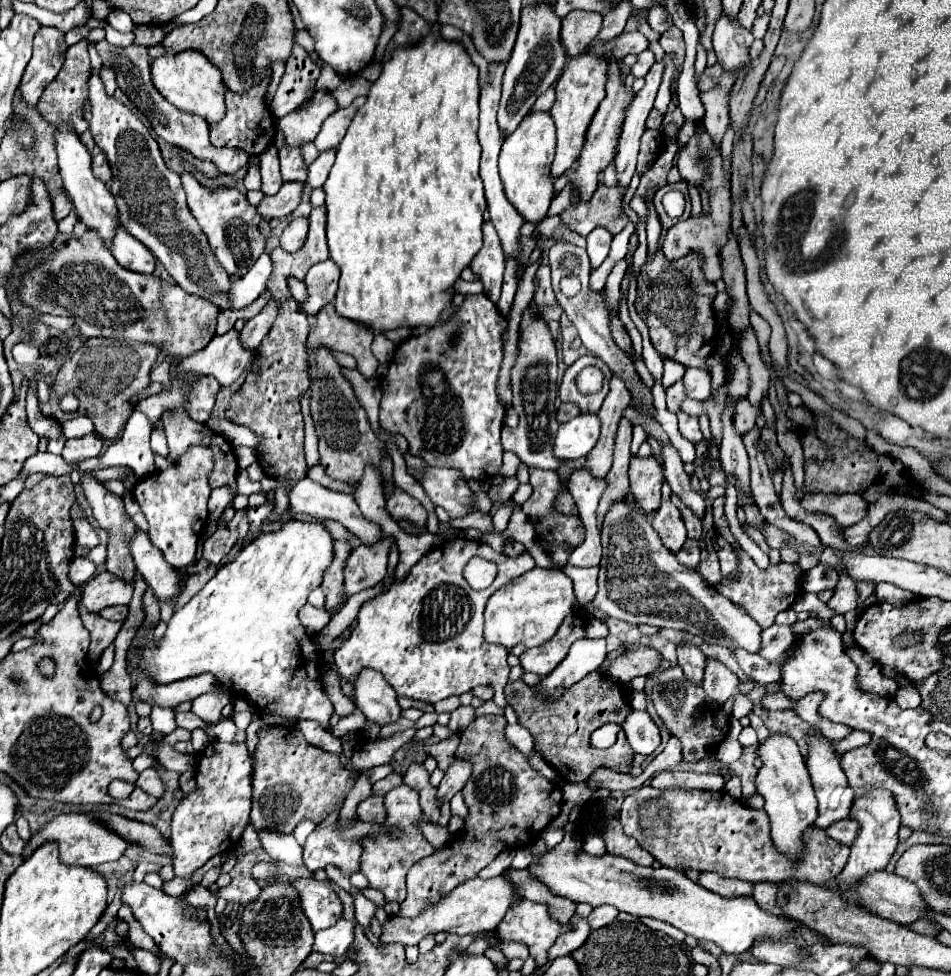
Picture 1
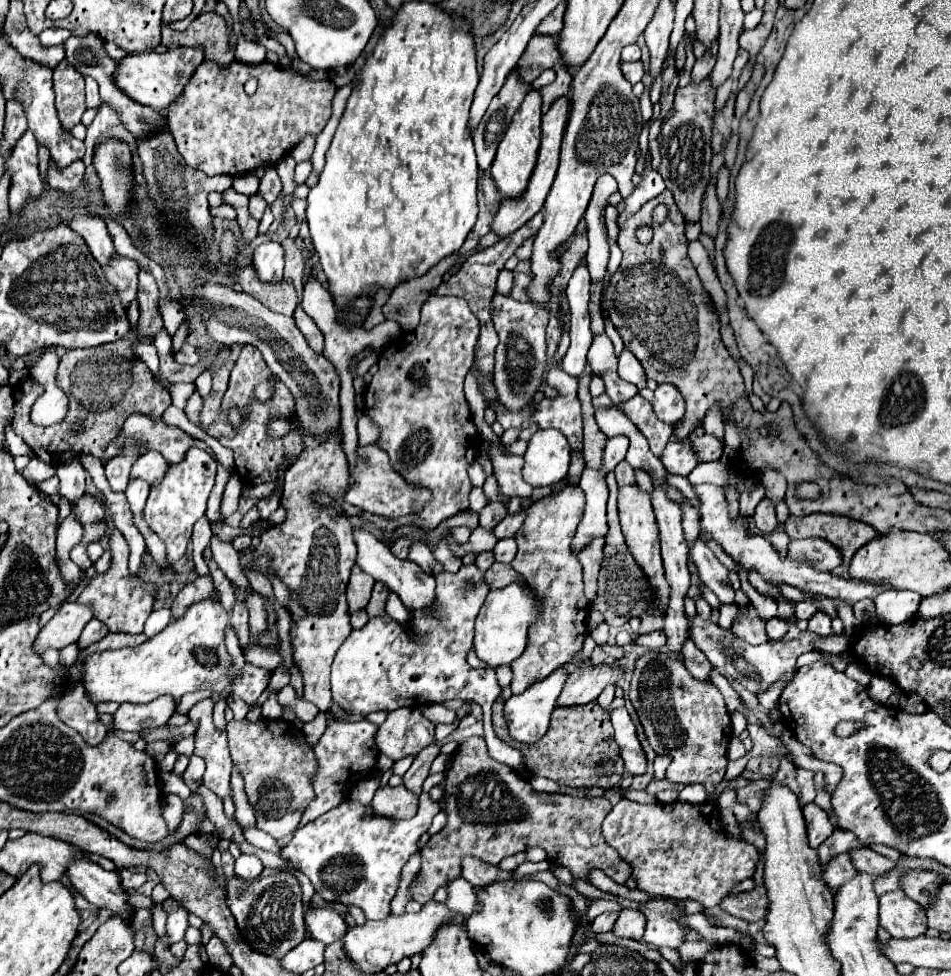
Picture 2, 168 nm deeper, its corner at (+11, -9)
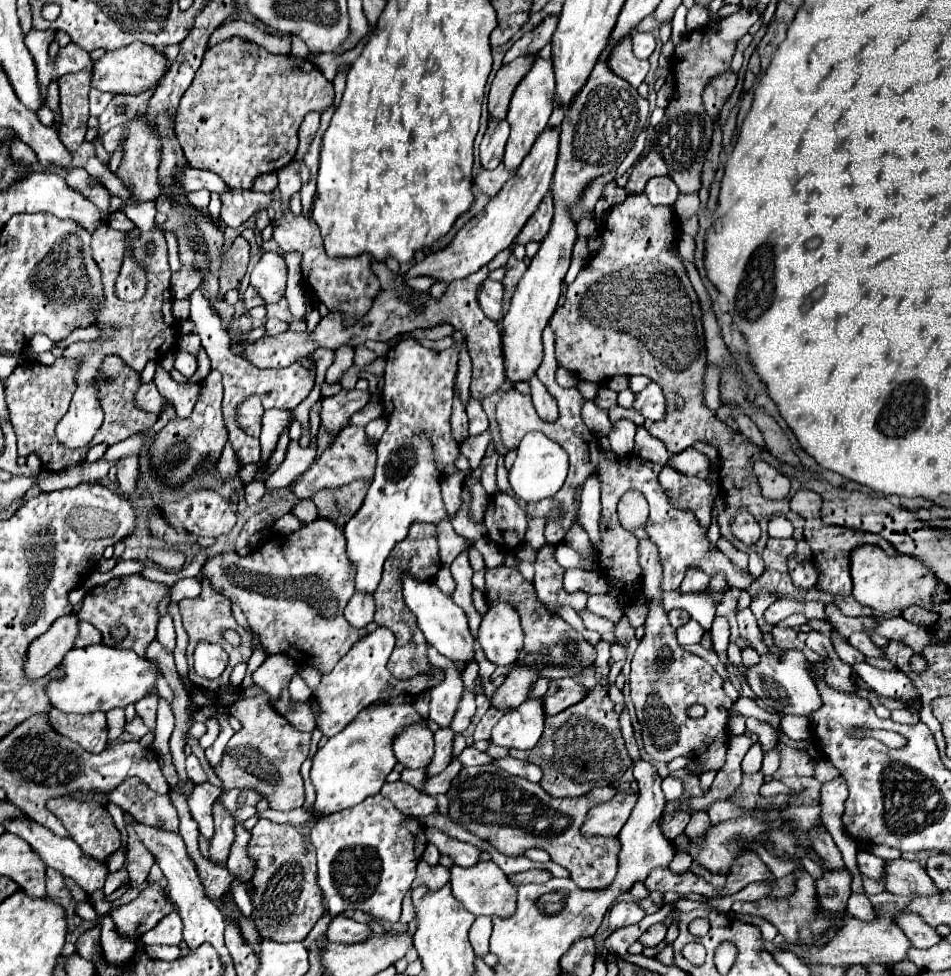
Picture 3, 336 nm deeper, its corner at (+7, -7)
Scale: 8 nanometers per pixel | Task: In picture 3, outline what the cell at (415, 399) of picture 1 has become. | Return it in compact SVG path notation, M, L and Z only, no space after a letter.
M459 329L451 335L453 347L445 351L433 351L419 345L415 339L405 339L399 345L391 347L387 353L387 367L385 367L385 385L383 385L383 417L387 421L387 431L383 433L381 441L377 443L377 469L375 479L367 491L367 497L361 505L361 511L357 511L345 525L345 537L347 537L347 553L349 559L357 567L355 575L355 589L373 593L379 585L383 563L391 549L403 541L409 533L409 527L413 523L425 521L425 523L439 523L439 521L451 521L457 535L477 541L485 537L485 525L483 521L475 521L471 513L471 493L463 485L461 491L461 507L455 515L449 515L443 503L441 495L441 481L445 477L445 467L455 465L457 457L461 455L459 443L453 439L451 433L451 403L453 403L453 383L459 369L459 351L467 343L463 333Z

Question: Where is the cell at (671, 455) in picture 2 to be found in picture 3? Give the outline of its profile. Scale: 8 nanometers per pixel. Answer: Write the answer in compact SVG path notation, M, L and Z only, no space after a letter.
M665 465L659 473L659 483L669 493L673 503L693 509L703 527L711 525L711 505L721 489L717 479L709 483L699 477L685 477L685 473L677 473L677 469L669 469L669 465Z

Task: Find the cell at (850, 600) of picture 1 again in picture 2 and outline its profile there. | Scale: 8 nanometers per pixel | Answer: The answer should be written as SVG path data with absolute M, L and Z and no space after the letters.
M815 613L809 619L807 631L815 633L815 635L821 635L821 637L827 637L831 633L831 617L827 613Z

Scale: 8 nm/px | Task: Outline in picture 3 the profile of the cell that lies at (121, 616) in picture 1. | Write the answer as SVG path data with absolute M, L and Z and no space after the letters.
M81 621L75 647L87 647L95 643L101 643L101 633L97 633L97 629L93 629L93 625L89 625L87 621Z

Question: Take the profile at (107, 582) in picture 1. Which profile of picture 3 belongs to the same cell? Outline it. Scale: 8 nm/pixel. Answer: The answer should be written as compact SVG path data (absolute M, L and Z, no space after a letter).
M69 613L69 617L59 617L47 633L37 637L29 645L29 655L27 655L27 665L25 673L31 679L45 677L53 667L57 667L65 653L73 649L73 641L77 639L77 625L79 617L77 613Z

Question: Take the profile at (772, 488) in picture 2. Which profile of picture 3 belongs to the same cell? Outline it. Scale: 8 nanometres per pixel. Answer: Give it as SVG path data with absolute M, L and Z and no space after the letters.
M773 515L769 521L769 537L791 537L793 535L793 525L787 517L777 517Z

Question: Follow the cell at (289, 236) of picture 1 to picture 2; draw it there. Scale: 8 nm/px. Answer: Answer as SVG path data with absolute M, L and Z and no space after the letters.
M267 241L259 245L253 253L253 267L257 277L263 283L277 283L283 279L285 265L285 249L275 241Z

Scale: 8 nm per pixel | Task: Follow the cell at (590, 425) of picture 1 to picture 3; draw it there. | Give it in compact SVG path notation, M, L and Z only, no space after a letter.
M533 431L533 433L527 433L517 447L517 459L509 471L509 483L513 491L527 503L539 501L555 495L561 489L567 477L567 467L569 467L569 455L565 453L565 449L557 445L553 439L545 437L543 433Z

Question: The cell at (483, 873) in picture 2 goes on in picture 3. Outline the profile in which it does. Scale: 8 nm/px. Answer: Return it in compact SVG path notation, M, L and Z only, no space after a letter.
M427 827L425 833L427 833L427 839L437 845L439 853L447 853L453 859L455 865L459 865L459 867L473 867L473 865L479 863L479 853L481 851L475 845L451 839L445 833L441 833L437 827Z

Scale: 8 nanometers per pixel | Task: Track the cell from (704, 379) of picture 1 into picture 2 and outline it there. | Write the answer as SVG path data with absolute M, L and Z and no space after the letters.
M657 385L653 397L653 413L657 419L673 425L677 419L681 419L681 413L685 413L685 401L681 395L677 395L675 387Z

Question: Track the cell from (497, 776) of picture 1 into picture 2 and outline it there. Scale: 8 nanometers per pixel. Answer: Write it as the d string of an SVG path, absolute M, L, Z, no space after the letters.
M469 737L453 755L445 779L445 803L449 821L421 849L421 875L413 883L411 893L419 903L431 901L437 887L461 875L461 859L465 855L499 865L505 857L517 855L527 847L539 845L547 853L547 861L569 867L573 877L587 881L593 869L601 869L617 883L631 877L629 865L609 847L601 835L601 823L611 811L605 797L577 799L569 795L537 793L531 783L519 777L509 765L489 757L483 737Z

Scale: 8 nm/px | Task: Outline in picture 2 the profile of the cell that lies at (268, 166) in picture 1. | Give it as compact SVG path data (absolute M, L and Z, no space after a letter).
M251 195L251 197L249 197L249 215L251 215L253 219L261 221L265 207L267 207L267 203L265 203L261 197L257 197L257 195Z

